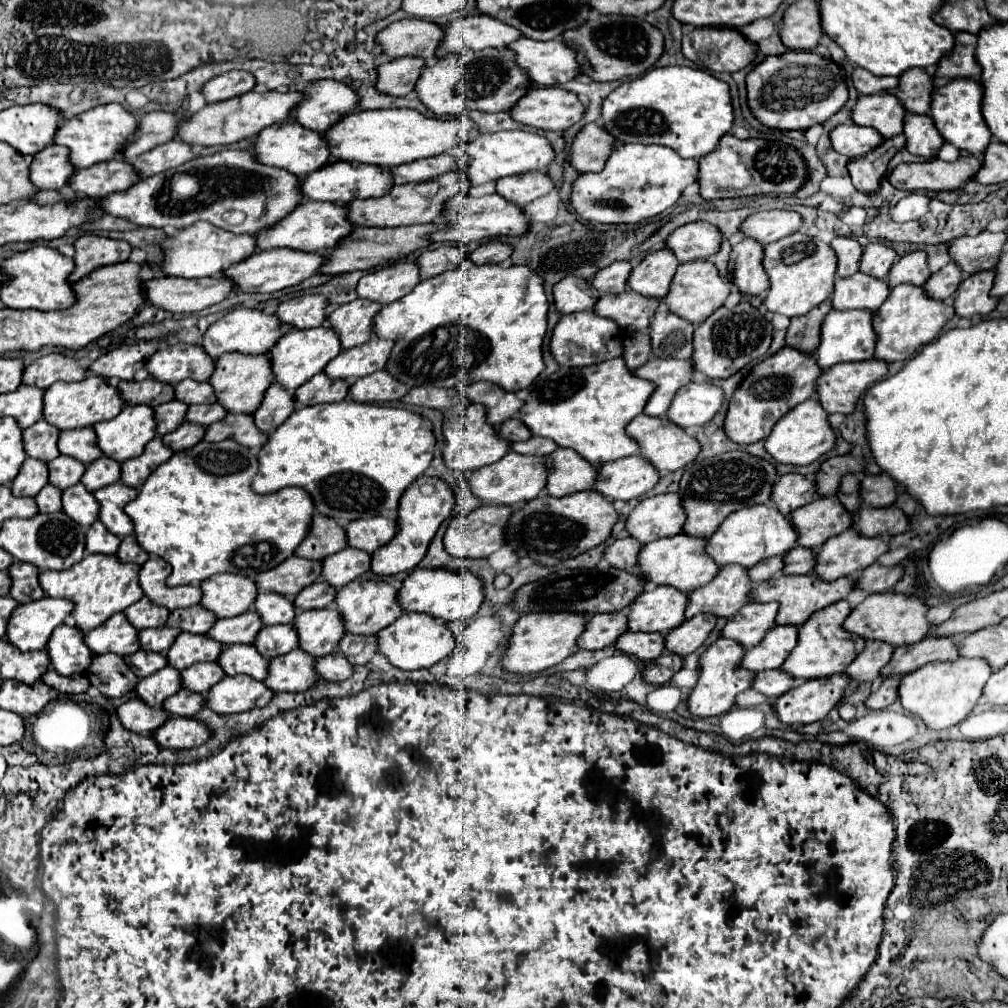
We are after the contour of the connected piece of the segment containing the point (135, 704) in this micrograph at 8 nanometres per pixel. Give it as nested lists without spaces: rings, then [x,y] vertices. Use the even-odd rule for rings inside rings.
[[[131,698],[117,708],[119,720],[127,730],[147,734],[155,732],[169,720],[169,714],[161,706],[149,706],[141,698]]]

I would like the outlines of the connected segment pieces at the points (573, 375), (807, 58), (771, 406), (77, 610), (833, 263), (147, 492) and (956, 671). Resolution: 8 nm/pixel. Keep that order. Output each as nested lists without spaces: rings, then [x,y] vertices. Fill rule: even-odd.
[[[623,358],[585,368],[563,366],[535,380],[529,390],[531,394],[525,400],[521,420],[529,426],[533,436],[551,438],[561,448],[573,448],[595,466],[639,452],[637,440],[633,440],[625,428],[645,410],[655,384],[635,376]]]
[[[789,50],[781,56],[767,56],[747,74],[747,104],[751,114],[767,128],[805,130],[825,122],[847,102],[843,70],[833,60],[813,52]]]
[[[785,346],[777,354],[755,364],[751,374],[741,382],[739,390],[729,402],[725,420],[727,436],[737,444],[753,444],[765,440],[779,418],[783,418],[793,406],[809,400],[817,392],[817,380],[823,370],[817,366],[817,356]]]
[[[87,554],[85,560],[81,560],[81,564],[73,564],[73,568],[41,572],[39,582],[49,596],[73,600],[75,624],[83,632],[87,632],[101,626],[107,618],[111,618],[117,612],[123,612],[133,602],[143,598],[143,590],[139,586],[139,570],[141,570],[139,564],[121,562],[115,554],[113,556]]]
[[[795,232],[773,244],[767,244],[763,266],[771,278],[771,290],[763,302],[769,312],[777,312],[787,318],[803,316],[823,300],[831,298],[833,294],[833,282],[837,274],[837,254],[829,244],[817,238]]]
[[[235,440],[225,442],[199,442],[193,448],[175,452],[165,464],[161,464],[149,480],[141,486],[139,496],[125,506],[127,516],[135,524],[137,542],[153,556],[163,558],[173,566],[167,580],[169,586],[199,584],[213,574],[233,572],[241,576],[257,576],[269,568],[275,568],[283,560],[295,554],[297,546],[311,530],[315,516],[315,504],[305,488],[289,488],[273,494],[257,494],[251,484],[259,472],[257,454]]]
[[[957,658],[955,662],[929,662],[923,668],[903,676],[899,686],[899,702],[911,714],[923,718],[923,722],[933,730],[943,730],[965,720],[975,704],[979,702],[983,688],[991,676],[991,666],[985,658]]]

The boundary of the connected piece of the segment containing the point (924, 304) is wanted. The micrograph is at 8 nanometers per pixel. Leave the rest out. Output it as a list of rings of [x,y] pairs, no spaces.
[[[899,284],[891,290],[885,304],[873,314],[873,326],[877,328],[877,348],[875,358],[895,362],[895,360],[911,360],[921,346],[933,342],[941,328],[955,316],[955,308],[943,300],[935,300],[927,296],[923,286]]]

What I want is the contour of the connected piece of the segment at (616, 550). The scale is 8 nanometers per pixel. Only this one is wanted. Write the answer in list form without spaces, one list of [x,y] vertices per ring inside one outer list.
[[[627,536],[621,540],[615,540],[607,550],[605,550],[605,560],[621,570],[637,570],[639,568],[639,550],[641,550],[641,542],[637,542],[635,538]]]

